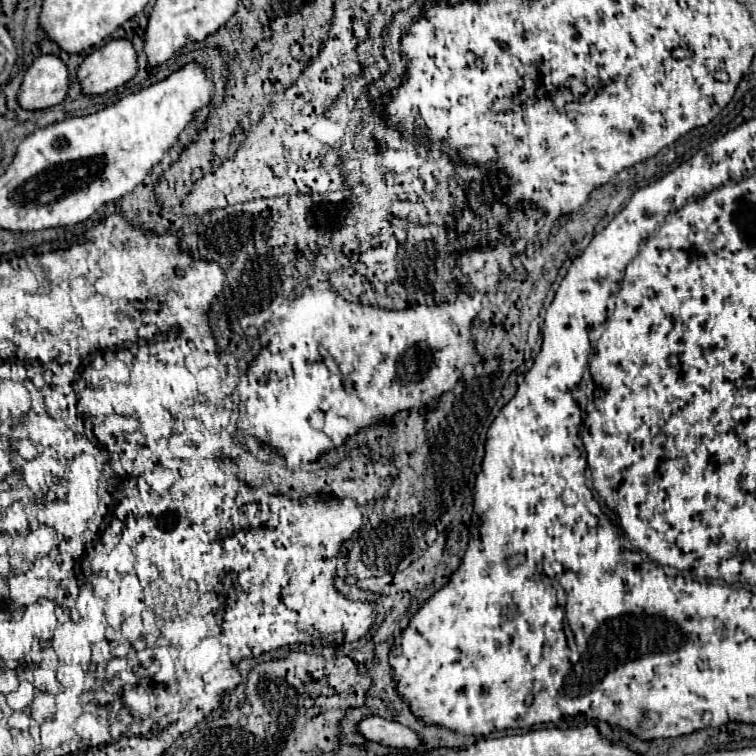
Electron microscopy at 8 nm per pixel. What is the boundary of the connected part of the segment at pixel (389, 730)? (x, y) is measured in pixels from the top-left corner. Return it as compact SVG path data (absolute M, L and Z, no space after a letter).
M369 715L357 723L357 731L367 739L375 741L387 747L397 747L397 749L415 749L419 747L419 737L411 729L403 727L401 723L387 721L379 715Z

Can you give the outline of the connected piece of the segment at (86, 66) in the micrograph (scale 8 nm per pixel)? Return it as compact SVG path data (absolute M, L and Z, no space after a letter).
M115 39L89 53L77 69L85 95L103 95L125 85L137 73L137 55L129 39Z

